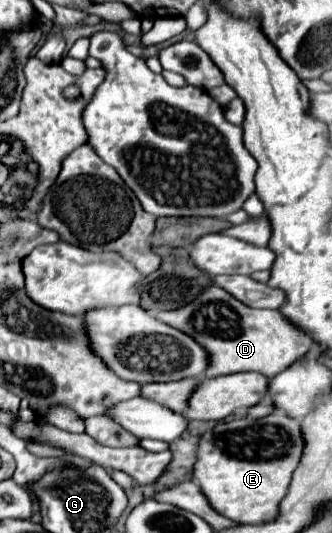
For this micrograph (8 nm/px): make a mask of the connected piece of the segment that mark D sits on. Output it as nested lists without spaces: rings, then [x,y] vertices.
[[[217,285],[205,289],[193,303],[177,311],[157,313],[157,319],[191,335],[199,345],[203,345],[209,351],[211,363],[209,371],[205,371],[205,377],[219,377],[239,371],[257,371],[271,379],[273,375],[293,365],[299,357],[303,357],[313,345],[311,335],[287,321],[287,317],[283,317],[281,311],[247,307]]]

